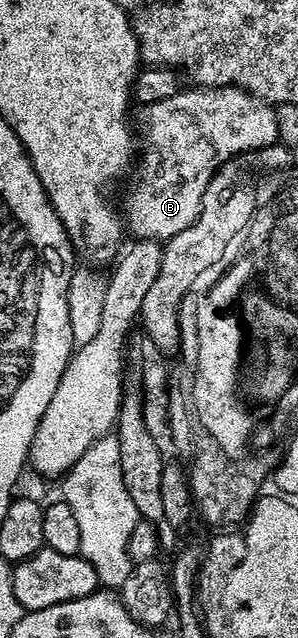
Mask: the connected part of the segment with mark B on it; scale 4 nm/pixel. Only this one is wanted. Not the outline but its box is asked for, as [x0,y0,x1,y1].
[123,86,278,241]

